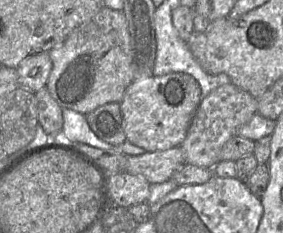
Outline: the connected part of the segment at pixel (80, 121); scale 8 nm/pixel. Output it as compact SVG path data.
M62 108L63 127L61 136L56 138L56 142L63 143L83 143L105 151L120 153L118 146L99 139L89 127L85 115L71 109Z

